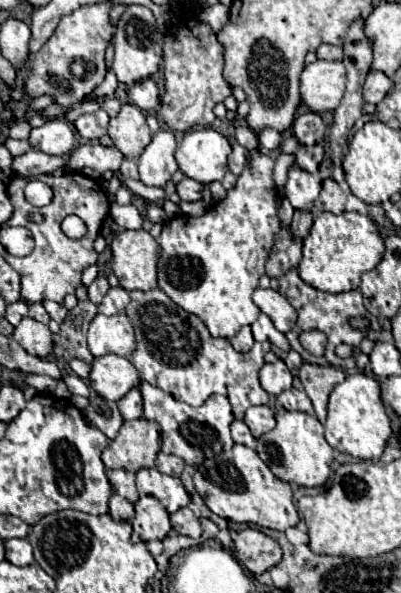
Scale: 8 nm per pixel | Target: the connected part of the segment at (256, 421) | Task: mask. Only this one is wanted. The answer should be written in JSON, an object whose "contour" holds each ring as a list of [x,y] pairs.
{"contour":[[[268,405],[250,407],[250,409],[246,411],[244,423],[250,427],[254,439],[258,439],[260,435],[268,433],[268,431],[276,425],[276,421],[274,421],[274,411],[272,411]]]}

